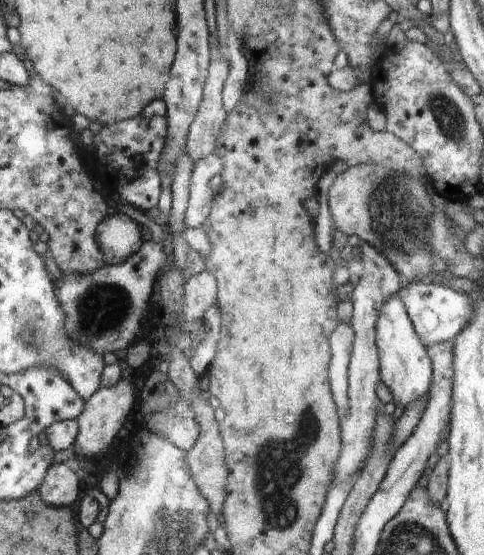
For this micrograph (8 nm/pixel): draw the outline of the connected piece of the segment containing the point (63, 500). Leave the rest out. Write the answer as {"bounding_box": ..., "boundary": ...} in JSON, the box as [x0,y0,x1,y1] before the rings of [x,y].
{"bounding_box":[37,462,80,507],"boundary":[[[64,462],[52,463],[37,490],[47,504],[56,507],[72,505],[72,501],[76,501],[78,497],[78,483],[80,481],[76,473],[72,473]]]}

